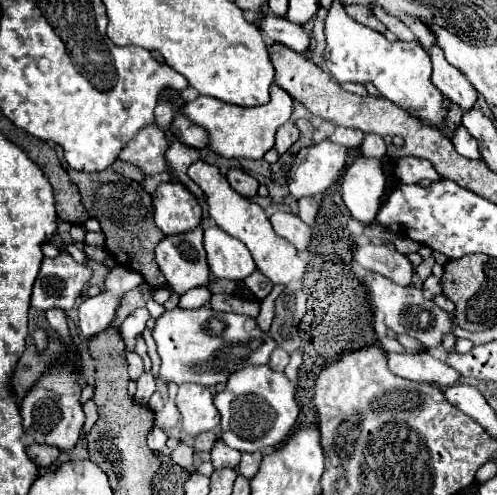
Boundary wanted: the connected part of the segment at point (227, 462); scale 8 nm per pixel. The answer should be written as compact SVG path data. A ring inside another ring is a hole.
M218 439L214 449L212 449L212 465L214 465L214 469L232 467L234 471L238 471L238 463L240 463L240 451L230 449L228 445L224 445L222 439Z

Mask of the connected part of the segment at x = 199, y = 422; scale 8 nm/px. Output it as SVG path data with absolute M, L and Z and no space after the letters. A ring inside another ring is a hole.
M182 383L176 395L176 407L182 415L182 429L196 437L220 425L220 413L212 403L214 395L198 383Z

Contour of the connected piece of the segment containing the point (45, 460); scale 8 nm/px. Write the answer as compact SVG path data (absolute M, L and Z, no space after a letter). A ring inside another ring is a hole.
M38 443L26 447L26 451L28 451L28 457L30 457L38 467L50 467L50 465L58 459L58 455L60 455L60 449L48 447L48 445L38 445Z

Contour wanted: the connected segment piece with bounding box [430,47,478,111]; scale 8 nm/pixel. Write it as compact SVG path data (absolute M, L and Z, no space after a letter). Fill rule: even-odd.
M440 47L430 49L430 59L432 59L432 83L436 89L454 105L458 105L462 111L470 111L476 103L478 93L474 87L460 75L456 67L452 67L446 59Z

